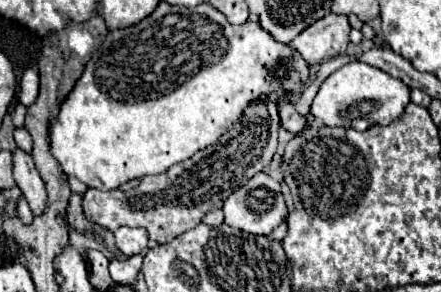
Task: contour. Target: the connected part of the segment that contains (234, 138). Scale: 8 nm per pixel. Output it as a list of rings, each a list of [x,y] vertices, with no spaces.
[[[257,99],[251,101],[247,105],[247,109],[243,111],[241,119],[229,129],[225,131],[219,141],[215,145],[209,145],[203,151],[197,151],[191,159],[173,165],[169,171],[161,173],[161,175],[147,175],[141,179],[141,183],[137,187],[133,187],[131,191],[99,191],[99,189],[87,189],[87,193],[83,195],[83,211],[85,215],[99,223],[101,227],[107,227],[111,231],[127,225],[127,227],[143,227],[149,233],[151,241],[157,243],[169,243],[175,237],[179,237],[181,233],[197,227],[203,219],[203,215],[211,209],[221,209],[223,201],[237,191],[239,187],[243,187],[255,173],[265,171],[277,151],[277,133],[281,129],[281,119],[279,119],[279,101],[267,101],[267,99]]]

